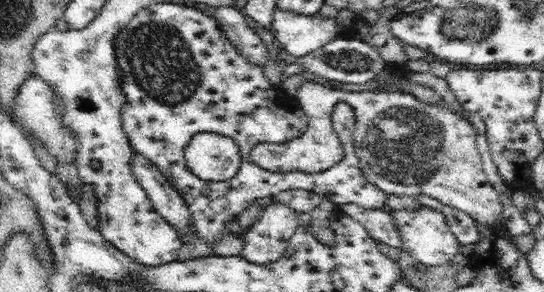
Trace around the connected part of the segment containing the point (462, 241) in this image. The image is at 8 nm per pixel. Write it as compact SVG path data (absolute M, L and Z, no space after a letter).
M418 194L415 198L421 205L440 210L448 222L451 232L456 236L460 246L478 243L479 231L475 219L465 211L446 205L428 195Z

